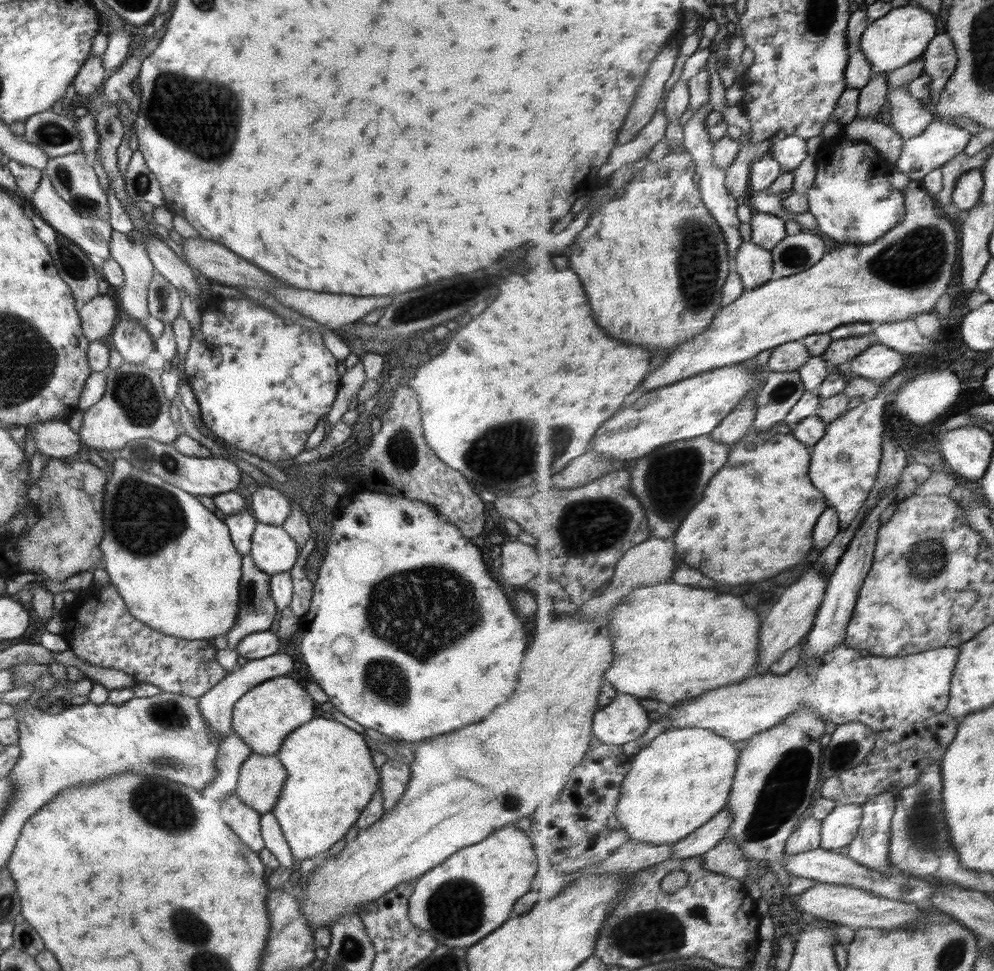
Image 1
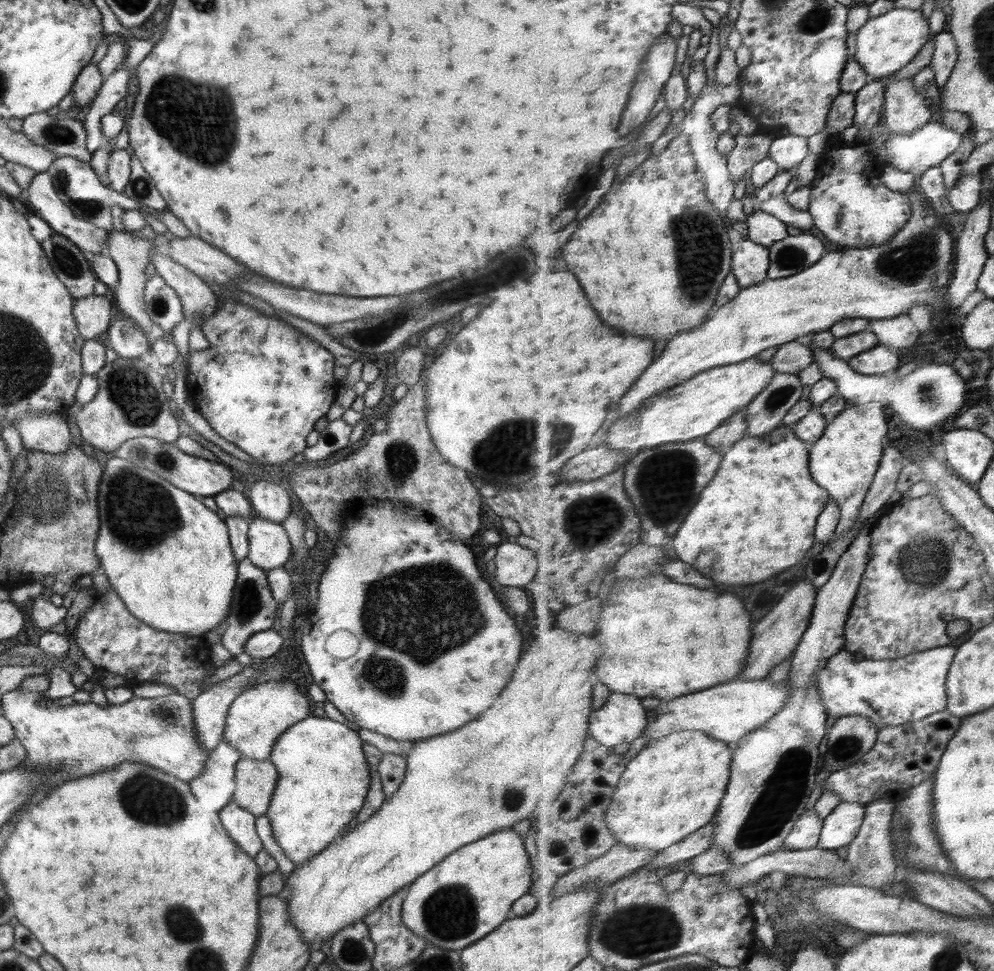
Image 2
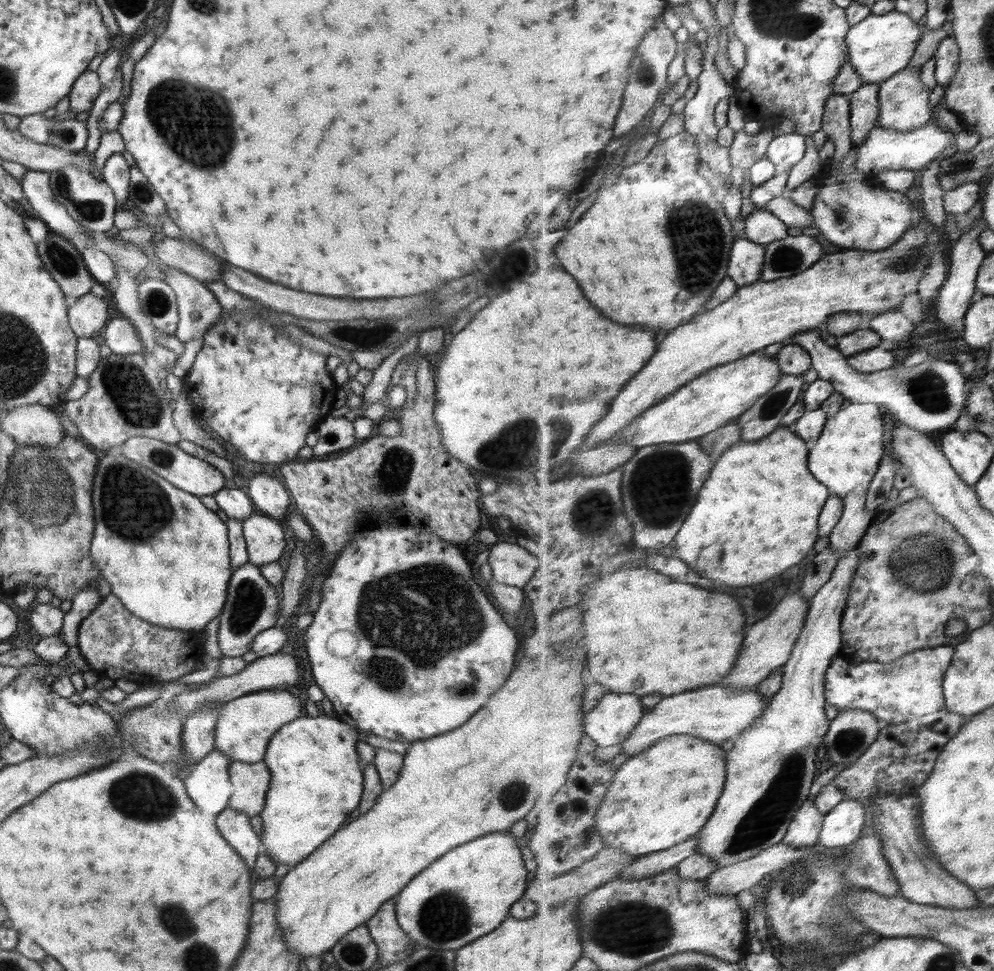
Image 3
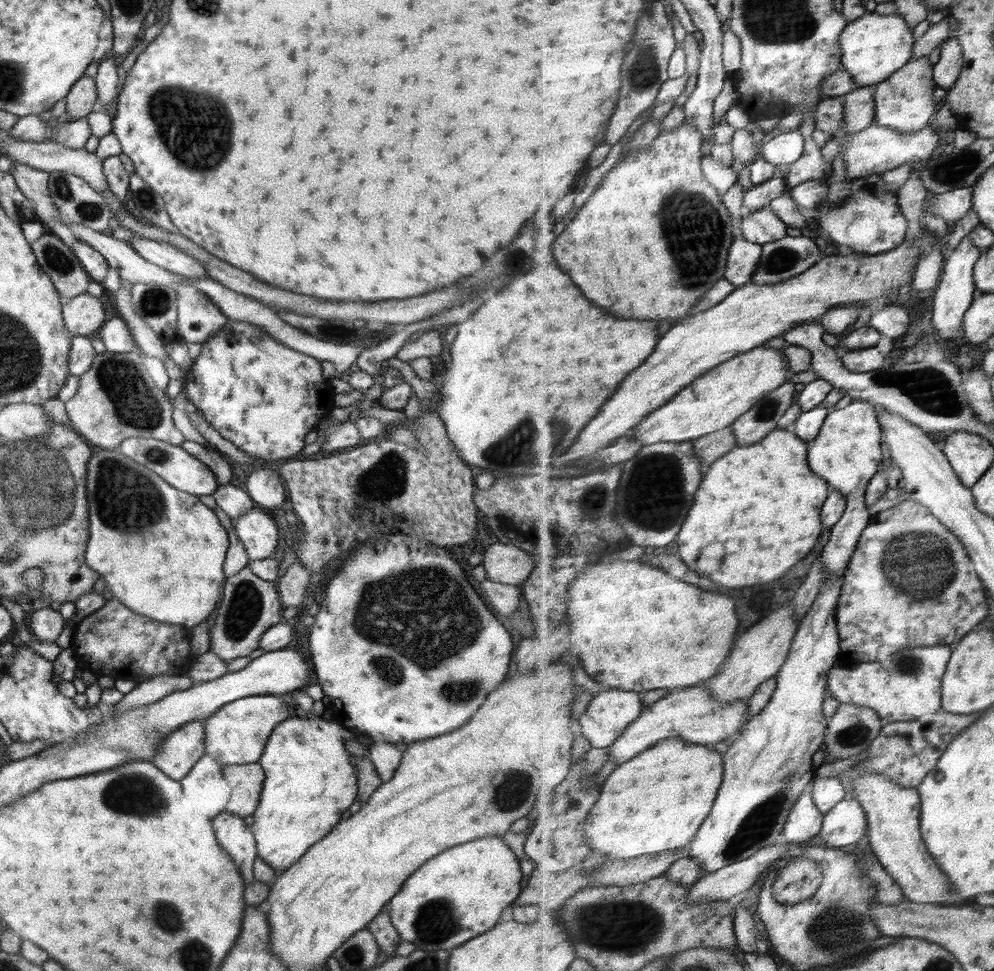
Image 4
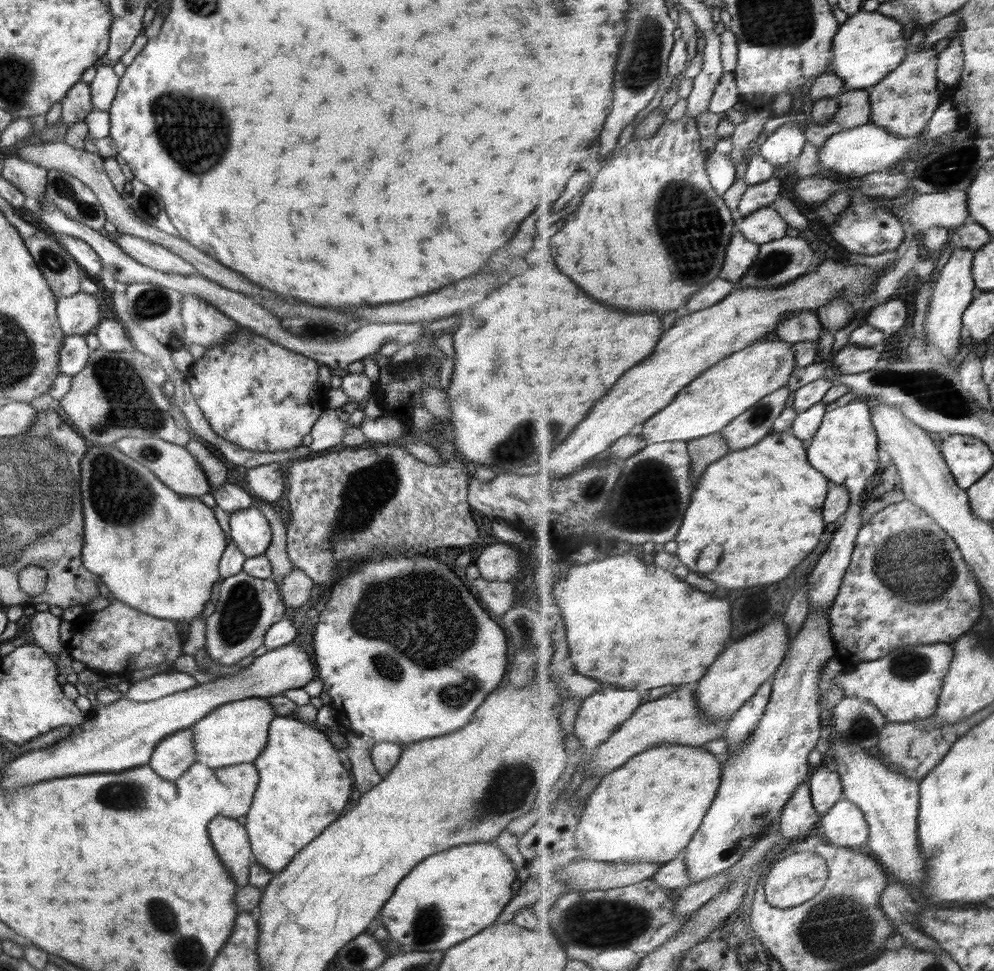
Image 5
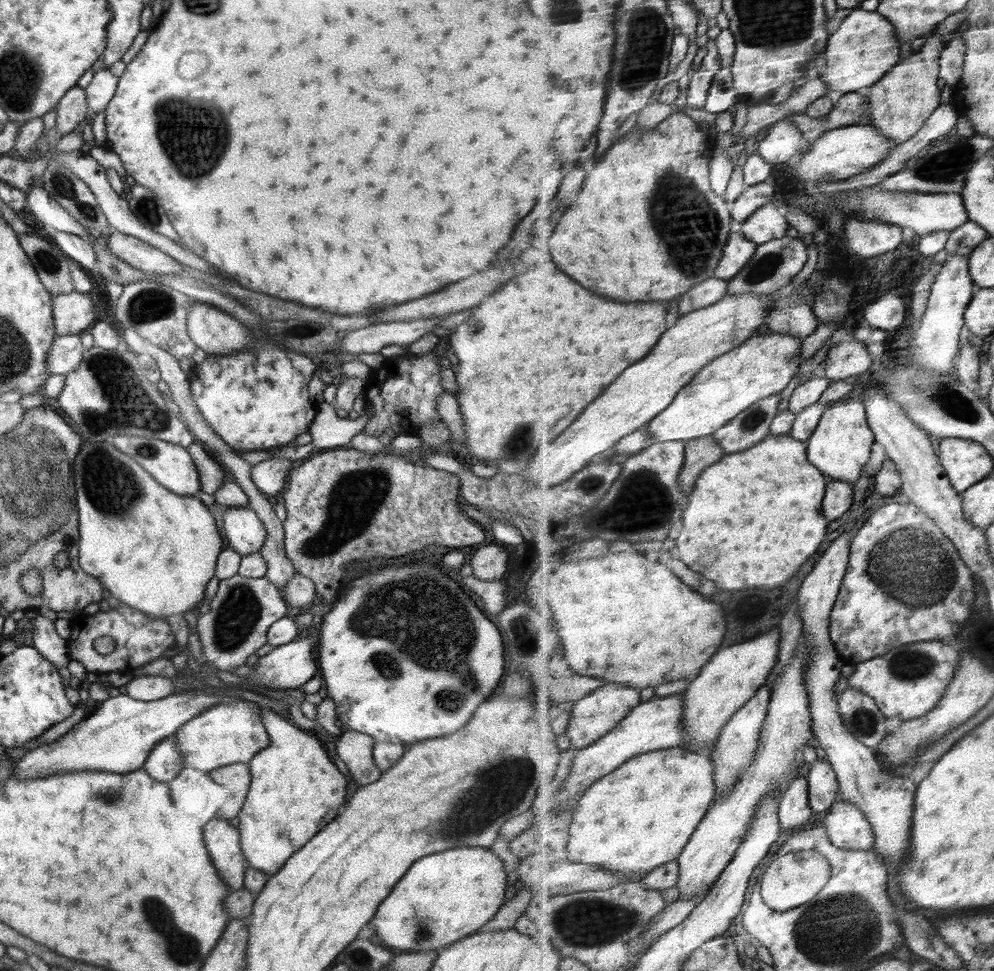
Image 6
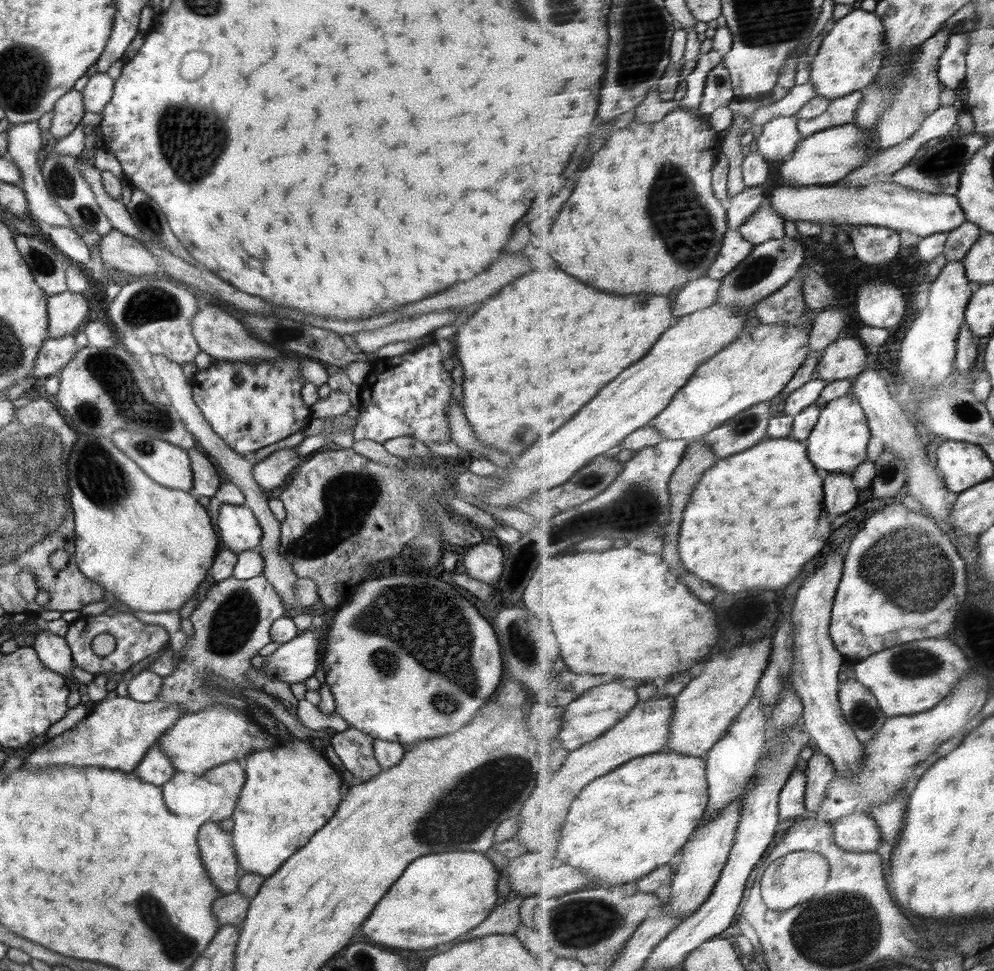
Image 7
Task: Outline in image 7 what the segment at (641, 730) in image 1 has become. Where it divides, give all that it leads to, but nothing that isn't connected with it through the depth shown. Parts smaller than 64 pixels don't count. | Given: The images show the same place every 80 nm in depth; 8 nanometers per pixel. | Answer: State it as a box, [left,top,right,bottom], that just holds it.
[557,680,638,753]

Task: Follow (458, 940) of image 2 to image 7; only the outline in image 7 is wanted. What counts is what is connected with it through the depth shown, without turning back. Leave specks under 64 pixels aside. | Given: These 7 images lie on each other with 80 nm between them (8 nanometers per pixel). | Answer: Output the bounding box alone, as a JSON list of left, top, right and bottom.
[362,852,501,950]

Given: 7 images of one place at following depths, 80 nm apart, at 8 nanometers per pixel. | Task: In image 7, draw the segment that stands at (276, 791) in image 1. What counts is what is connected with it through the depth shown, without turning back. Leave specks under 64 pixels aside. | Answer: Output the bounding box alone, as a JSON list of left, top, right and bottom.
[203,761,246,823]

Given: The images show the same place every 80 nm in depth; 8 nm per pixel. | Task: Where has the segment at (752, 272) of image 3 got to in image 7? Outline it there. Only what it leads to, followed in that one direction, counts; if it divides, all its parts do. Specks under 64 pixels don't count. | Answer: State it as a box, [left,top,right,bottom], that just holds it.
[708,230,756,279]

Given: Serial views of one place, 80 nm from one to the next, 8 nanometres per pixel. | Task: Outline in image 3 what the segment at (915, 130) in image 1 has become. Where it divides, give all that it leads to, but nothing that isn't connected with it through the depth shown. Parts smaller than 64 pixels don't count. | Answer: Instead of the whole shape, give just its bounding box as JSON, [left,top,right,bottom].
[880,66,935,132]

